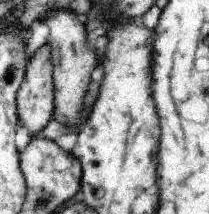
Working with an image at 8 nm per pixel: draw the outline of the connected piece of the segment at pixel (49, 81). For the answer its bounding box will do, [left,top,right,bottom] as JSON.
[19,43,56,137]

